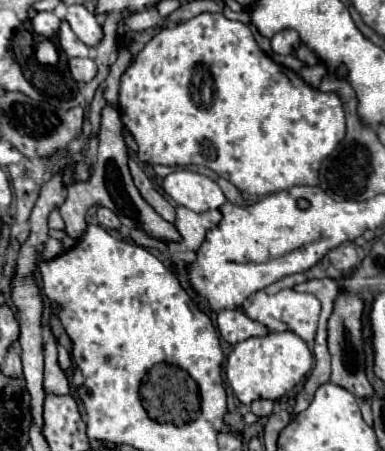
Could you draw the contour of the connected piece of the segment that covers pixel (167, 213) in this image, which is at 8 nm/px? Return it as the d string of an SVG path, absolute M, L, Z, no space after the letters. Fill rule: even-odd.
M129 159L129 167L131 167L131 175L133 175L133 181L135 181L135 185L137 185L137 189L139 189L139 193L143 195L143 199L163 217L163 219L167 219L169 223L173 223L175 221L175 207L161 195L161 193L157 193L155 191L155 187L151 185L151 181L149 181L149 177L141 171L141 167L137 165L137 161L133 161L133 159Z

